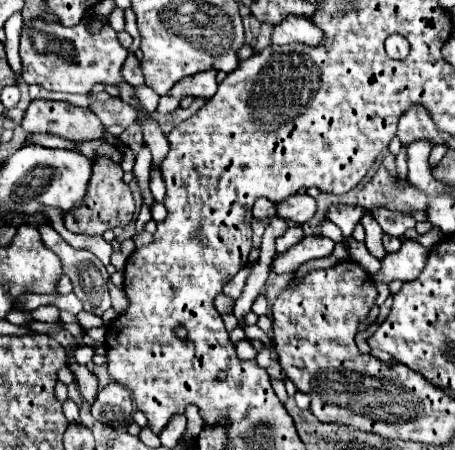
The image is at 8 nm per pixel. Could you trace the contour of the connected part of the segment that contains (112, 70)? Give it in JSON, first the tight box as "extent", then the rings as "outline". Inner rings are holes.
{"extent":[20,18,128,94],"outline":[[[82,18],[74,28],[64,28],[56,22],[32,22],[32,28],[24,28],[20,40],[20,56],[22,56],[22,78],[28,84],[38,84],[46,90],[54,92],[72,92],[72,94],[88,94],[96,82],[108,84],[124,84],[120,76],[120,66],[124,64],[128,50],[124,50],[116,38],[116,30],[110,24],[104,24],[100,32],[90,32],[90,22]],[[34,30],[42,32],[46,40],[60,40],[60,52],[38,52],[32,42]]]}

